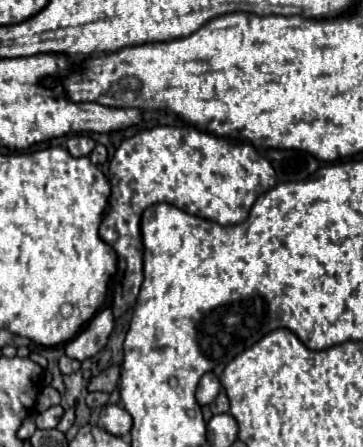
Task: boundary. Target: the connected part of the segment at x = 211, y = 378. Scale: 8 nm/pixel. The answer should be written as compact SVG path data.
M206 372L202 378L200 378L200 384L198 384L198 392L196 392L196 398L198 398L198 404L200 406L206 406L210 404L220 392L220 380L216 378L214 372Z

